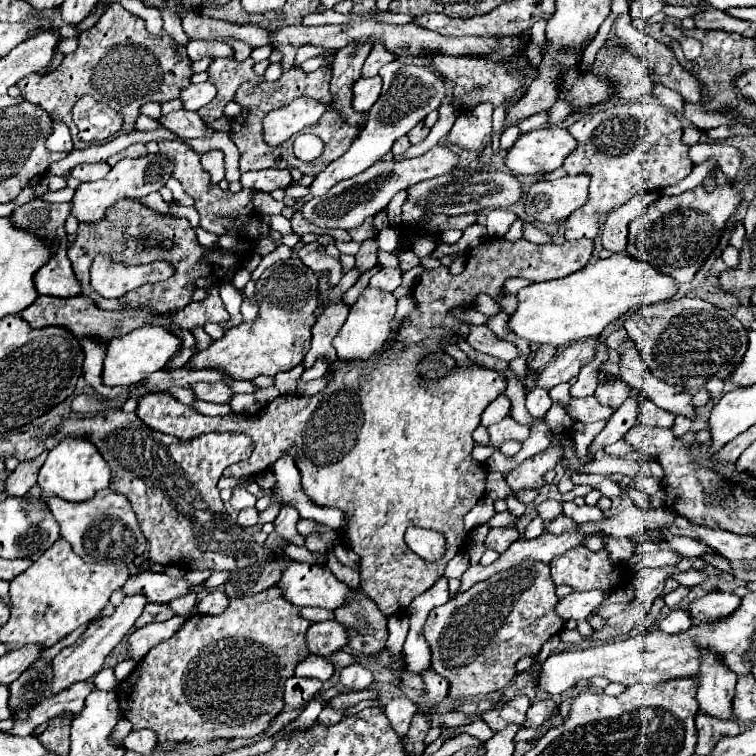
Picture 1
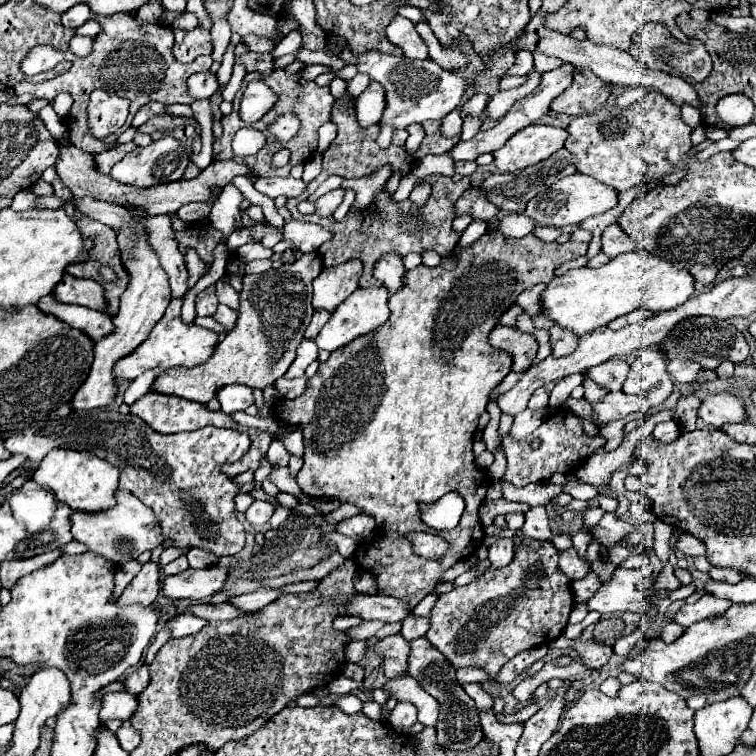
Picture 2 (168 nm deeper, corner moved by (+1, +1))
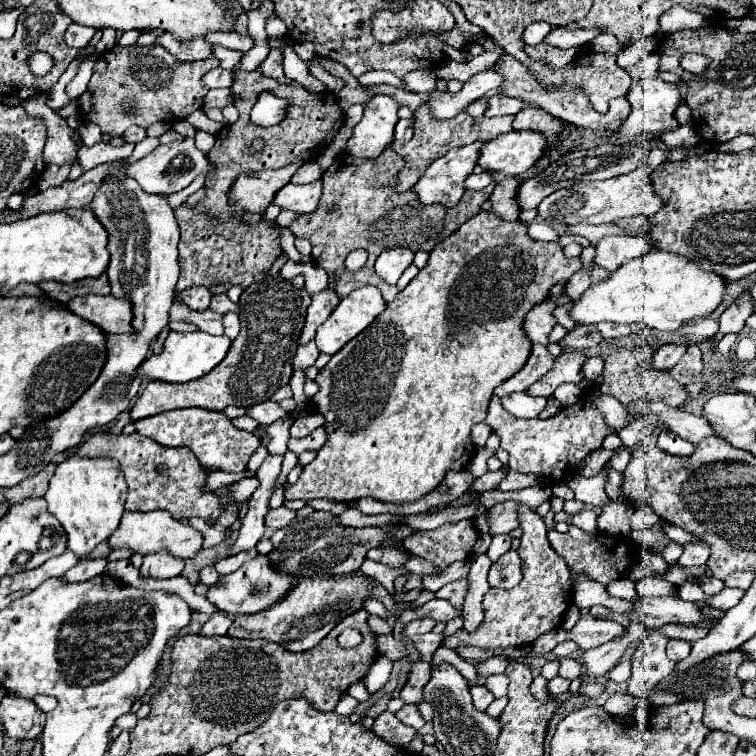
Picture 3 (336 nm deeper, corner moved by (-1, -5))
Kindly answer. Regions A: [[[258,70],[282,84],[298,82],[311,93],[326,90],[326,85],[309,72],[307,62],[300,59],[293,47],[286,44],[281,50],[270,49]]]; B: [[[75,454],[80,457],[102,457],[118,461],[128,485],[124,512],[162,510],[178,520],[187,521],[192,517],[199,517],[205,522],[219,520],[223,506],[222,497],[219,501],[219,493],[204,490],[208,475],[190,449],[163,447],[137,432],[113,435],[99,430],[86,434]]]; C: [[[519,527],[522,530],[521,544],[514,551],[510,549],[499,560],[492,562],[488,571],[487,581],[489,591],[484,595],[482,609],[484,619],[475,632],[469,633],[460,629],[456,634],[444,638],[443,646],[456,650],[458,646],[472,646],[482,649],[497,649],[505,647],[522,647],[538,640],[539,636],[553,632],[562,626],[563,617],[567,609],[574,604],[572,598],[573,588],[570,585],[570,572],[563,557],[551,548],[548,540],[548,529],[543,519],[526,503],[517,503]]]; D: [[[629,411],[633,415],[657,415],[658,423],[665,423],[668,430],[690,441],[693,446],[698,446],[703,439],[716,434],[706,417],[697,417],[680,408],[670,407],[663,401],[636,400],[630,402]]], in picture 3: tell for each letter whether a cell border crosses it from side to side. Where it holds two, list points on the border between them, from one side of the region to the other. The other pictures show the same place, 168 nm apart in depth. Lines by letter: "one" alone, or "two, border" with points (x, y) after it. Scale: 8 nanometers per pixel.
A: two, border (281, 50), (282, 70), (290, 81)
B: one
C: two, border (516, 550), (521, 564), (522, 575), (518, 584), (509, 589), (490, 588)
D: one

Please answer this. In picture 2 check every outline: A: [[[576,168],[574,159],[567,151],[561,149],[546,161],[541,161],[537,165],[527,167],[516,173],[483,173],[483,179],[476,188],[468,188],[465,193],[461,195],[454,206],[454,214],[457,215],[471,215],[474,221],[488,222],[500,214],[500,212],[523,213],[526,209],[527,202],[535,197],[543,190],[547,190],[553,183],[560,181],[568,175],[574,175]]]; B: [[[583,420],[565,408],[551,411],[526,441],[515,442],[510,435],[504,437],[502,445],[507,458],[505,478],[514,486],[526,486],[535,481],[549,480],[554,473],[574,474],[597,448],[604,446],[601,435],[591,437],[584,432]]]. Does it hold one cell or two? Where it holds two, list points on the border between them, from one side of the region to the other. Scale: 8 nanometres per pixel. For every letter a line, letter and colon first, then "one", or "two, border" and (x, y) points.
A: two, border (475, 188), (488, 199), (500, 211)
B: one

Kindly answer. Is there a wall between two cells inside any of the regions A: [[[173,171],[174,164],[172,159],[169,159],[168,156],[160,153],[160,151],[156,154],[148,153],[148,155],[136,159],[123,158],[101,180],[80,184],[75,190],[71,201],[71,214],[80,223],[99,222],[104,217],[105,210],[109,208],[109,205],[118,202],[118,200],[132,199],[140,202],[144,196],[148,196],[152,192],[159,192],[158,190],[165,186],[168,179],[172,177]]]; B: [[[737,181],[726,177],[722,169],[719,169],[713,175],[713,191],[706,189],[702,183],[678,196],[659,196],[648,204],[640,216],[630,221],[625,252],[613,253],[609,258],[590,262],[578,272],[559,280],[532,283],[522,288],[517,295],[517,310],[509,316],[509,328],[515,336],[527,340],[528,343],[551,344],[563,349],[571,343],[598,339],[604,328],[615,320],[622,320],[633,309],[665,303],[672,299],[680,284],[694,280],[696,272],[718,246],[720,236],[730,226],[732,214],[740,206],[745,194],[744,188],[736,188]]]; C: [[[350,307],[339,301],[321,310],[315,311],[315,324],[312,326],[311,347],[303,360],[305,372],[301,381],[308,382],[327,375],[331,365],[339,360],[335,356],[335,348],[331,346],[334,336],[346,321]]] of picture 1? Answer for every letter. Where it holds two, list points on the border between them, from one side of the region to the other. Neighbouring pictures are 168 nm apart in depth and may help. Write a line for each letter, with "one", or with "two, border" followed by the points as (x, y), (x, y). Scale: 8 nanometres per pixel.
A: one
B: two, border (624, 253), (646, 261), (663, 273), (670, 275), (679, 285)
C: two, border (330, 365), (325, 356), (320, 356), (311, 366), (305, 369)

